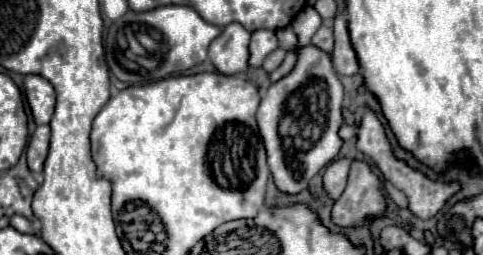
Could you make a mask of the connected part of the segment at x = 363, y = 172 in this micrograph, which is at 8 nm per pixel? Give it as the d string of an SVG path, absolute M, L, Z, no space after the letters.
M353 160L347 188L331 208L331 222L335 226L363 226L369 218L383 216L385 208L381 180L365 160Z

